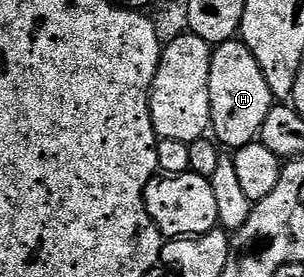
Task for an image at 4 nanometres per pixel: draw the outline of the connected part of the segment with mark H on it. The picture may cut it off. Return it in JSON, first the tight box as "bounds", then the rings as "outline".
{"bounds":[209,40,272,148],"outline":[[[242,40],[218,43],[212,49],[209,64],[211,130],[218,145],[238,148],[256,141],[272,105],[269,84],[265,84],[265,76],[261,76],[261,68],[257,60],[253,60],[253,52],[249,52],[247,45]]]}

